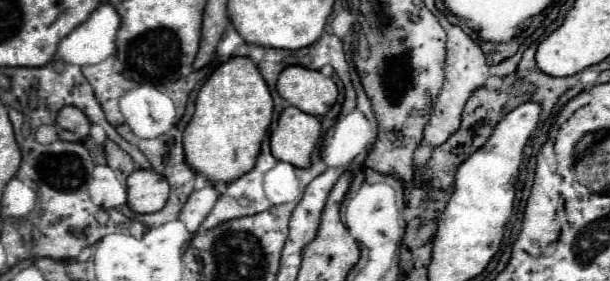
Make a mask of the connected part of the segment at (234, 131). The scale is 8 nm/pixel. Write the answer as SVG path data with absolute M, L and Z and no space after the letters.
M232 57L208 77L198 93L196 111L184 129L186 161L210 181L230 183L254 167L270 123L272 95L258 65L250 57Z

